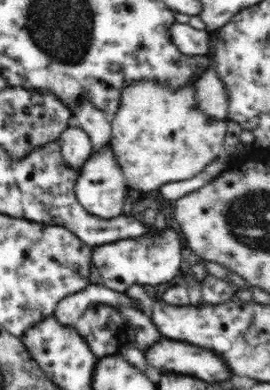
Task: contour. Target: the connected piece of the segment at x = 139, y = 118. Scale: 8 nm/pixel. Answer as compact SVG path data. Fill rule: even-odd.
M151 81L132 82L122 90L119 110L110 119L112 137L110 145L130 188L139 190L145 195L149 191L159 190L165 183L191 179L201 173L213 160L224 157L228 119L215 120L203 114L197 104L196 91L196 84L171 88L163 86L163 83Z

